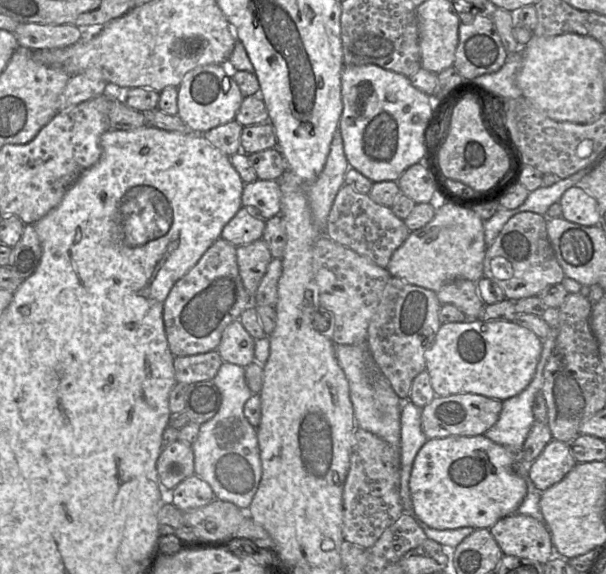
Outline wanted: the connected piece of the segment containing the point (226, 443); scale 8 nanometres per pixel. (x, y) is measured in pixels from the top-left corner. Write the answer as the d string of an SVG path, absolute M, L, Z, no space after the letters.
M230 362L222 363L212 381L221 394L221 405L213 418L200 425L197 439L192 444L194 474L210 485L216 499L231 502L241 510L248 510L262 476L257 429L248 422L244 415L244 405L253 393L245 381L245 368Z

